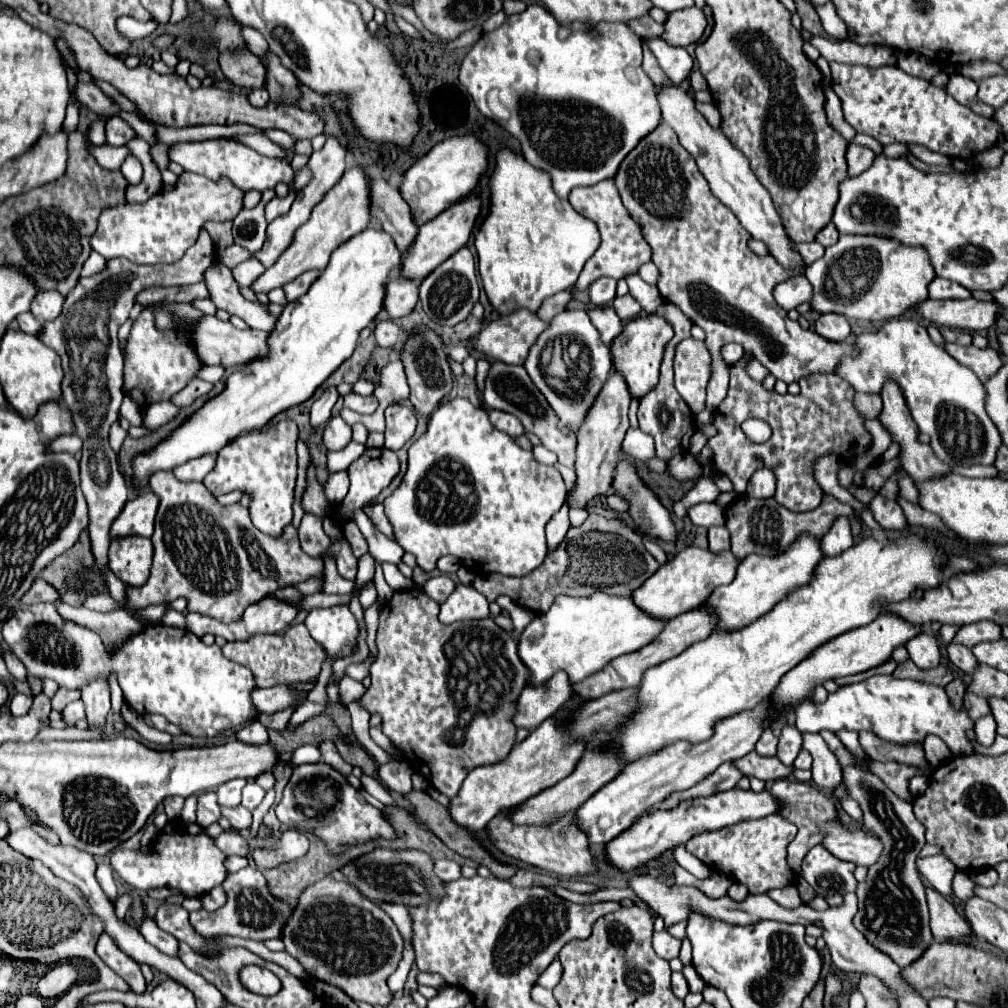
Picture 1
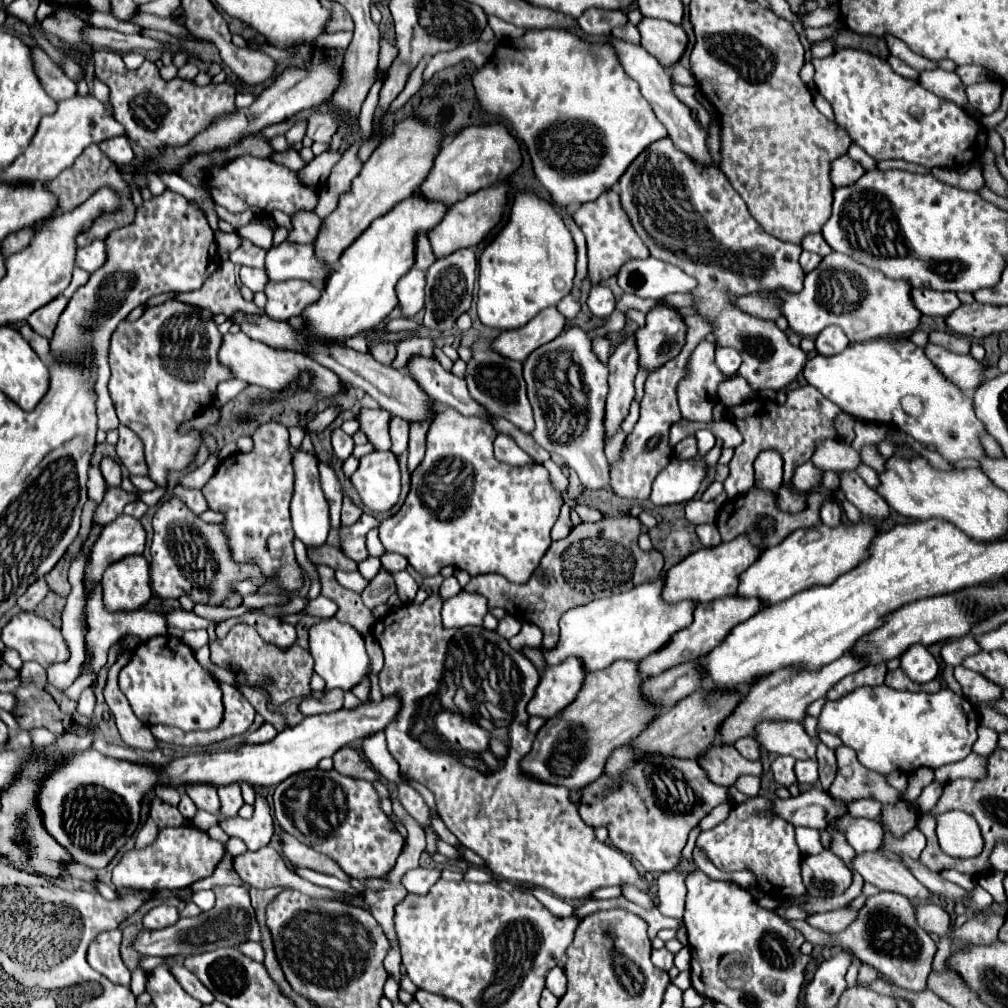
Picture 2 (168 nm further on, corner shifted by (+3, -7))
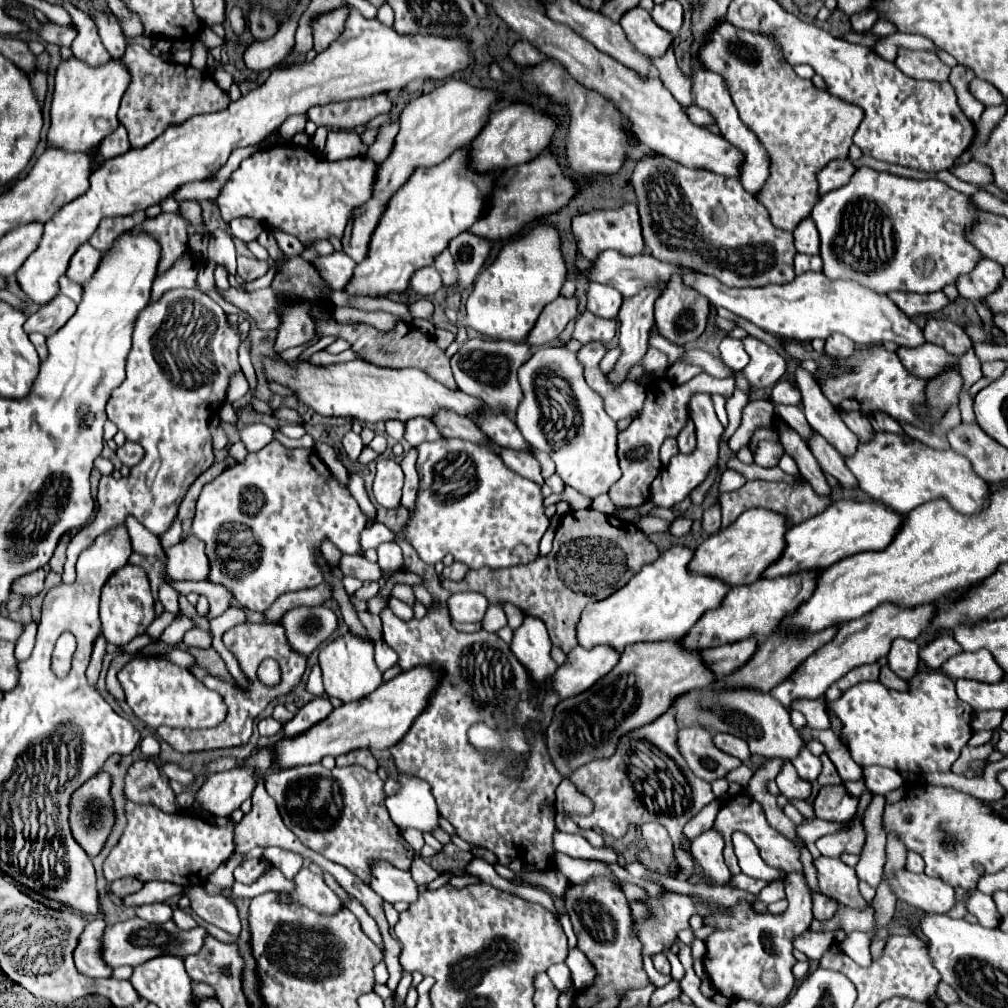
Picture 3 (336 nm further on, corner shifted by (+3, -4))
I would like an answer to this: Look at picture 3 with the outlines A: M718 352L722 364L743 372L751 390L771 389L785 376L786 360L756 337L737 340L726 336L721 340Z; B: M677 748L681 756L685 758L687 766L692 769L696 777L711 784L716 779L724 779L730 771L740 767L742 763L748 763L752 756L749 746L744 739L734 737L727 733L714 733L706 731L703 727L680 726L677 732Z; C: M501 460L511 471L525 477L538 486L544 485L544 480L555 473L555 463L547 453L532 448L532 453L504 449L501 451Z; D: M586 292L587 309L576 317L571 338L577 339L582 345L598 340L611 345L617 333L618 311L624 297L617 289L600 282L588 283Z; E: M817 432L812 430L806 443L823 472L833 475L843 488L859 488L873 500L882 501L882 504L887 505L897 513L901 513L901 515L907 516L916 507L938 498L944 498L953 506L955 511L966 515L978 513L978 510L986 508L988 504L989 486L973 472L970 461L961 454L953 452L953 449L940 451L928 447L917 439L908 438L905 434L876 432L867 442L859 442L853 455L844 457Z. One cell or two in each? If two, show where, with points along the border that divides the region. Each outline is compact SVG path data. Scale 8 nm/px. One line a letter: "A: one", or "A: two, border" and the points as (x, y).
A: two, border (742, 340), (741, 344), (749, 357), (742, 370)
B: two, border (712, 734), (711, 739), (716, 746), (742, 762)
C: two, border (531, 454), (538, 462), (540, 475), (544, 479)
D: two, border (586, 311), (588, 310), (607, 320), (616, 320)
E: two, border (844, 457), (844, 463), (854, 477), (858, 487)

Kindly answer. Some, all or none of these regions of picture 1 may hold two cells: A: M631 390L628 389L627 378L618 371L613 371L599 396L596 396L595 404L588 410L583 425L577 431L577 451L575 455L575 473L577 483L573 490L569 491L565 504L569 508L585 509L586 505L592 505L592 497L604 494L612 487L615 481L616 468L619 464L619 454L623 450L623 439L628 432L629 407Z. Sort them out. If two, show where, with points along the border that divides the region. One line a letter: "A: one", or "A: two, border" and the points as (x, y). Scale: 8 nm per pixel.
A: one

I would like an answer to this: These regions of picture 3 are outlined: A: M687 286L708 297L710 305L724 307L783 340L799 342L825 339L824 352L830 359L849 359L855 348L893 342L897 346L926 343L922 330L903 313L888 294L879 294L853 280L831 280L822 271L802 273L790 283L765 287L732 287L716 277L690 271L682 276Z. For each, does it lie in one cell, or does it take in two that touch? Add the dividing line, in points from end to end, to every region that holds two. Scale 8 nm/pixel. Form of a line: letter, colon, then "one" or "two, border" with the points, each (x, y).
A: two, border (825, 340), (833, 332), (839, 332), (846, 336), (856, 347)

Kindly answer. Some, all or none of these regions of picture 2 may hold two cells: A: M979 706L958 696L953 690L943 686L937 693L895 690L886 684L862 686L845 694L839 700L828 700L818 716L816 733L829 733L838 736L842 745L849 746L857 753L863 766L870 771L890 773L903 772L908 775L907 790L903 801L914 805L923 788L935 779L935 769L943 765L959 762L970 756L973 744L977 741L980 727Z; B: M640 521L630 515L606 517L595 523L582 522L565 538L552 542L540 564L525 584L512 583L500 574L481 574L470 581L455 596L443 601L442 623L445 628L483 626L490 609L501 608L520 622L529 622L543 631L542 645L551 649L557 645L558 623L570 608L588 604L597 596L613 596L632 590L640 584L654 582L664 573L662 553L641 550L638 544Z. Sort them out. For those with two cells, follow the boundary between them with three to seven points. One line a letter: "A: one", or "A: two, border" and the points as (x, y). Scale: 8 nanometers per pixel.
A: two, border (934, 770), (923, 765), (908, 775)
B: two, border (462, 588), (469, 592), (480, 593), (485, 598), (489, 609)

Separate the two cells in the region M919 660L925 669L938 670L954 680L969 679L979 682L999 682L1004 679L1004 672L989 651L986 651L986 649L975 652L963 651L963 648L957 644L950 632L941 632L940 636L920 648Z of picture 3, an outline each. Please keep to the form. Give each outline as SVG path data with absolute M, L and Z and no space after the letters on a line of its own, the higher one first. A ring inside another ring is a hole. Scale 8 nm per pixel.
M941 632L940 636L919 650L919 660L925 669L940 670L947 659L963 651L950 632Z
M962 651L941 664L940 672L956 679L969 679L979 682L999 682L1004 679L1004 672L997 665L993 655L980 651Z

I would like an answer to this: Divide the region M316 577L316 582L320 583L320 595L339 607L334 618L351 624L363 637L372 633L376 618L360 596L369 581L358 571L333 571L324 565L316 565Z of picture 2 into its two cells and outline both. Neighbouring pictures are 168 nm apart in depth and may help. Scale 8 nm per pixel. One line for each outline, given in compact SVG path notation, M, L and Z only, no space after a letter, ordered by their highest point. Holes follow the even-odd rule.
M316 565L316 582L320 583L320 595L332 600L338 607L334 615L341 623L351 624L361 636L372 633L376 618L373 611L365 606L360 593L347 590L337 583L332 568Z
M338 569L334 573L338 584L356 593L363 592L363 589L369 584L369 581L358 571L343 571Z

